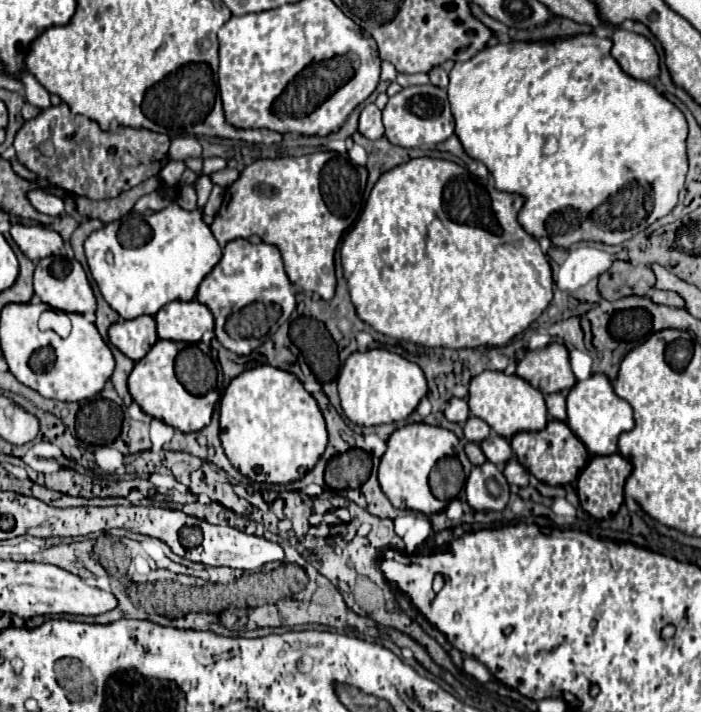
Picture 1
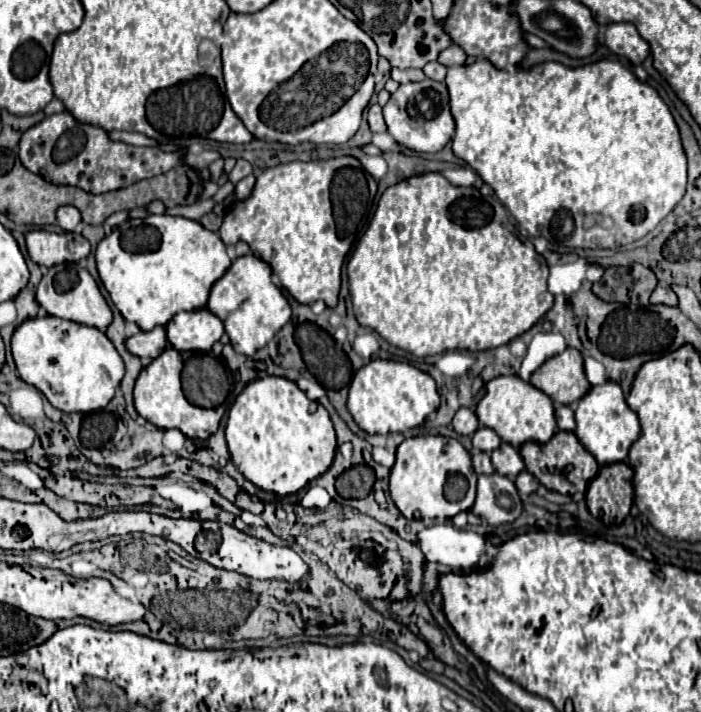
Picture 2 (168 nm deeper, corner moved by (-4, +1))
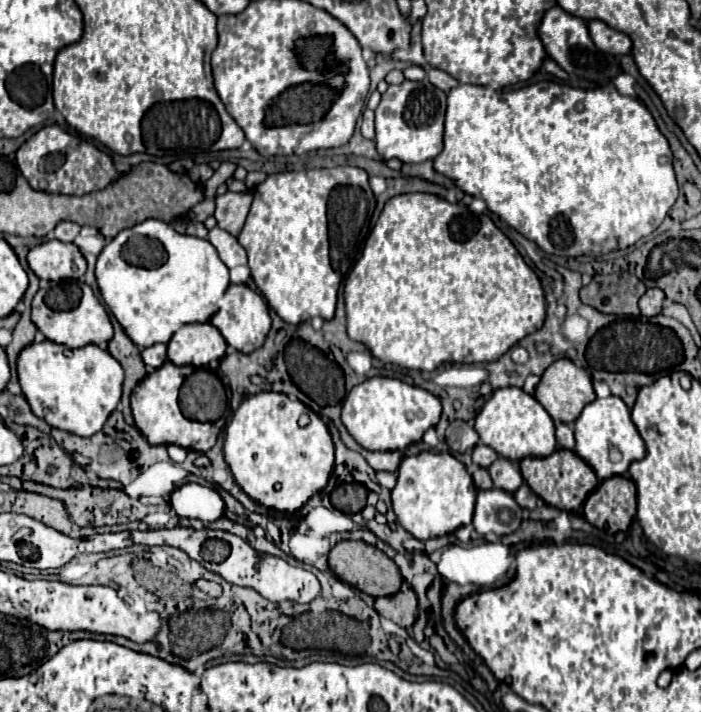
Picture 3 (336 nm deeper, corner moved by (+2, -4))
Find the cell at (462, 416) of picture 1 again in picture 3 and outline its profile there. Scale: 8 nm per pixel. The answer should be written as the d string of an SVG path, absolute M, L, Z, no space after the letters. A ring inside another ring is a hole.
M453 421L447 427L445 441L447 441L447 445L449 445L449 449L453 453L467 453L467 451L471 451L479 443L479 435L465 421Z

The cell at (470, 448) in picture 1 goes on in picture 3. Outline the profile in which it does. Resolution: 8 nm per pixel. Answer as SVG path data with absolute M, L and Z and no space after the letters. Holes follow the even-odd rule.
M475 467L475 471L473 471L473 481L475 481L475 485L477 485L477 489L493 489L493 481L491 481L491 477L489 477L489 471L487 469L481 469L481 467Z

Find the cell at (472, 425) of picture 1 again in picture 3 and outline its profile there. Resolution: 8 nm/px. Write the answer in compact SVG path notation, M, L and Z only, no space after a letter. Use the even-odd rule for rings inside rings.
M477 443L477 447L473 449L471 455L473 455L473 463L477 463L477 465L483 467L483 469L489 469L491 463L497 461L497 457L499 457L491 447L487 447L487 445L483 445L483 443Z

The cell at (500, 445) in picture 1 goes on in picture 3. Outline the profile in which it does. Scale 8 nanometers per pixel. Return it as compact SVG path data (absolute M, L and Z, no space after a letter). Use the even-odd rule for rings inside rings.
M499 457L497 463L493 463L493 467L489 467L489 475L493 479L493 485L507 493L515 493L523 483L523 477L517 465L503 457Z

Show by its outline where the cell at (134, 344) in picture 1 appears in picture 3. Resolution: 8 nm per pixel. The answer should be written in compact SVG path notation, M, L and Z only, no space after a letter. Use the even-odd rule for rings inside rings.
M153 345L153 347L147 347L141 351L141 357L145 361L147 367L151 369L159 369L165 361L167 361L167 345Z

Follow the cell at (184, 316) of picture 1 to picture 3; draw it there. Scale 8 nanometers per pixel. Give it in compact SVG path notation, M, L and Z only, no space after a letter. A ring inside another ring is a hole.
M189 323L181 327L167 345L169 361L175 365L203 367L225 357L227 343L211 323Z

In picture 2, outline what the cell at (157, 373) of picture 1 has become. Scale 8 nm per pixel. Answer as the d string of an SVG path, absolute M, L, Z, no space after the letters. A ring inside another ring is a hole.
M165 348L161 356L157 356L149 366L145 366L135 382L135 408L145 420L153 422L161 430L177 428L191 440L207 440L219 428L219 420L223 418L225 408L219 406L219 408L205 410L193 406L183 396L181 390L181 366L183 366L181 354L175 348Z

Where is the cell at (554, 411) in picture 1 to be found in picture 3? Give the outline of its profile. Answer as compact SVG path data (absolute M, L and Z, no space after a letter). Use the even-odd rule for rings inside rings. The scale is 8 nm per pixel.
M557 421L557 423L555 423L555 429L557 429L557 443L559 443L559 447L573 451L573 447L575 447L575 437L573 437L571 425L565 425L565 423Z

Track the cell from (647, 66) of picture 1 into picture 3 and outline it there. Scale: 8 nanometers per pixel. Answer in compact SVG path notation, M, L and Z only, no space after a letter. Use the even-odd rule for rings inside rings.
M591 19L587 23L587 29L589 29L589 35L591 35L597 49L611 53L611 55L617 55L617 57L627 55L631 51L631 39L625 33L611 29L603 21Z

